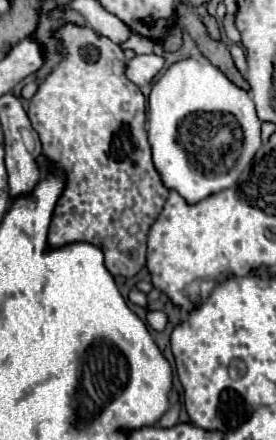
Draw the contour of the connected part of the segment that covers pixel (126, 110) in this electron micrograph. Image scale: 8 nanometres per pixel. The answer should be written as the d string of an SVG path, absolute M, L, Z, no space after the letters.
M64 24L62 28L58 28L54 32L54 36L60 40L60 54L62 54L62 60L54 66L54 70L46 76L44 82L38 84L38 92L32 96L30 100L30 108L28 108L28 118L32 122L32 128L38 132L40 136L40 142L42 142L42 154L44 158L48 160L48 168L50 170L60 170L66 178L66 184L64 184L64 190L62 190L62 196L58 198L56 202L56 208L52 212L52 222L50 222L50 230L48 230L48 246L50 248L60 248L60 246L68 246L72 242L88 242L88 244L94 244L98 246L102 252L104 252L104 264L108 268L108 272L112 276L124 276L124 278L132 278L134 274L140 272L140 268L144 268L146 264L146 234L148 234L148 228L152 226L152 222L158 218L158 214L162 212L164 208L164 202L168 198L168 188L162 184L158 172L154 170L154 164L152 164L152 154L150 154L150 144L148 144L148 134L146 134L146 98L144 94L140 92L140 88L136 84L132 84L124 70L126 70L126 56L124 56L124 50L114 44L110 38L94 32L90 26L78 26L78 24Z

